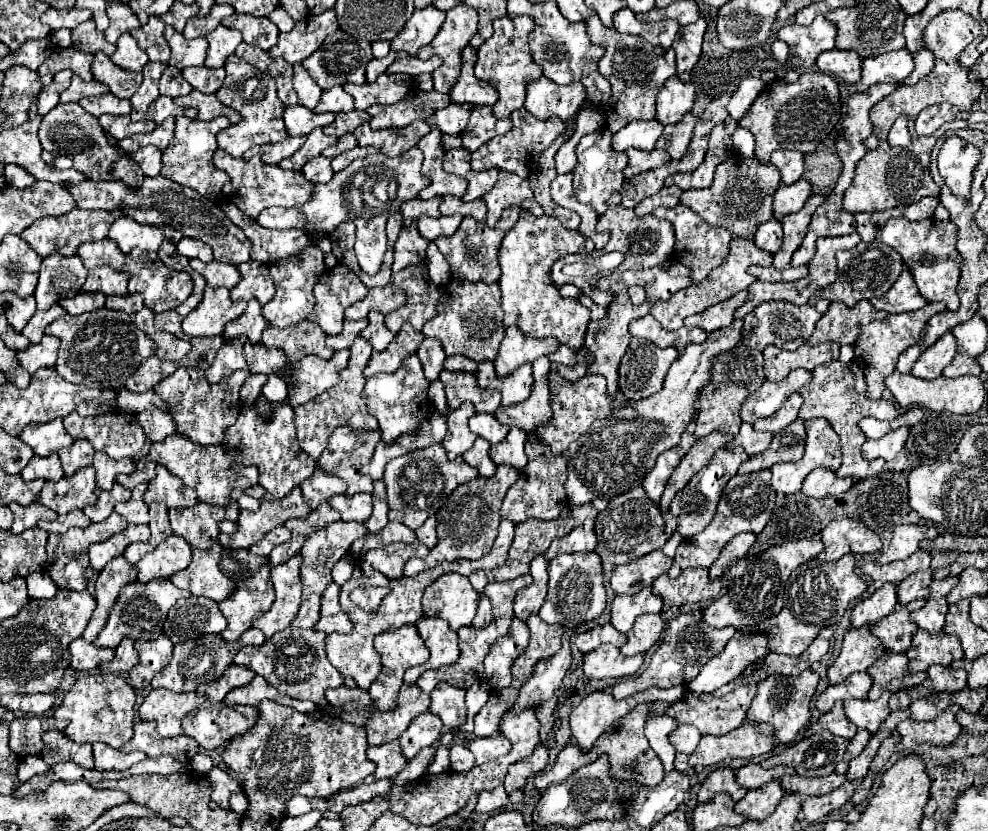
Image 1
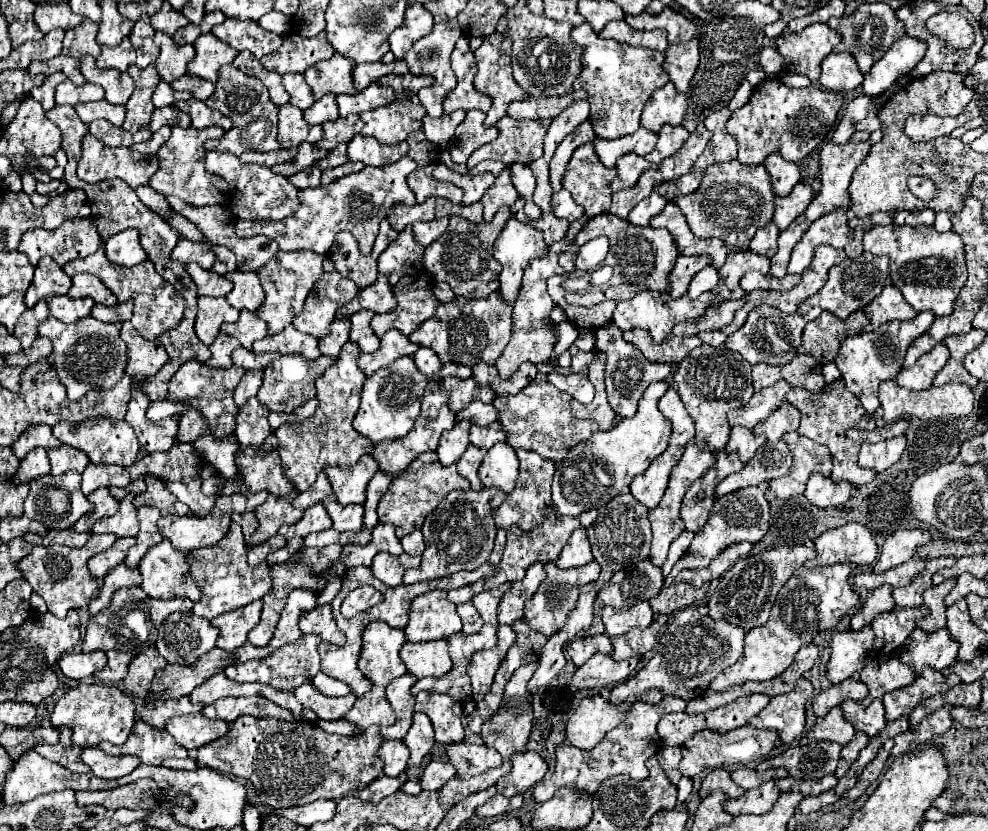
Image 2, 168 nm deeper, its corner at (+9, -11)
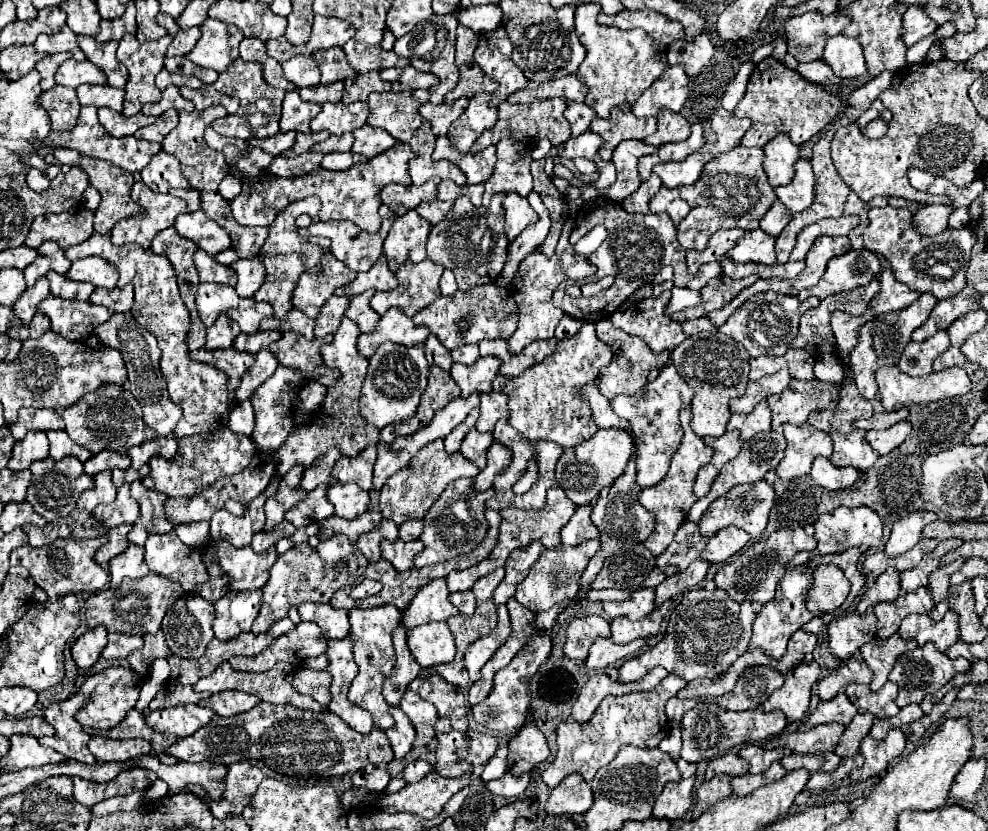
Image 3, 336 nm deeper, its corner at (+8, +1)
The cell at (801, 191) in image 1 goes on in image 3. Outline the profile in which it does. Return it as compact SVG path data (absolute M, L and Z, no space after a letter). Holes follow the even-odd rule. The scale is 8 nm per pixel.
M799 158L795 162L793 180L787 186L777 186L775 194L793 214L797 214L797 212L811 206L811 202L813 202L813 198L811 198L813 186L815 186L815 178L813 178L811 164L809 164L809 160Z

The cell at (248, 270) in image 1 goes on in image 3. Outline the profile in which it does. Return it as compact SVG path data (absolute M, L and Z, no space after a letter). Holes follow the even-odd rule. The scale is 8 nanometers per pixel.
M259 258L237 260L237 262L231 264L231 268L239 276L239 282L237 282L235 290L241 298L251 298L261 288L261 284L265 282L265 268L263 268Z

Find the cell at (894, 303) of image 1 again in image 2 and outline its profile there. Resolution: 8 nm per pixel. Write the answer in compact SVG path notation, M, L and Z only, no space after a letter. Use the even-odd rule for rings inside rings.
M886 284L882 294L872 304L868 304L868 308L864 308L864 312L870 320L870 326L866 330L874 330L874 328L878 328L890 320L912 320L918 314L904 300L900 290L896 290L892 284Z

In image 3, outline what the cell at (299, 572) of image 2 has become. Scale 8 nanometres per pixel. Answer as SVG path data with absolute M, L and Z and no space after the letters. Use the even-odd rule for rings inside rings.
M297 544L291 550L287 550L285 554L281 554L269 572L269 580L267 580L265 588L261 588L263 590L263 606L259 610L259 616L253 622L251 632L255 632L255 634L267 632L273 622L287 616L287 612L295 606L295 600L299 600L299 604L303 604L303 602L328 603L337 590L348 584L353 586L357 576L363 574L369 563L358 548L355 549L355 556L357 556L359 563L357 572L353 576L349 576L346 572L348 562L343 560L344 564L337 579L336 568L338 565L335 564L326 570L319 554L315 550L311 550L307 544Z

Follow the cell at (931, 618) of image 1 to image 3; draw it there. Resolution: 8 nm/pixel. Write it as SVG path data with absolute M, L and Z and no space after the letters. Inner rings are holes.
M957 558L955 562L947 564L947 566L939 566L931 576L929 576L929 590L935 602L935 610L929 614L933 620L941 620L945 616L945 612L949 610L947 606L947 596L949 596L949 578L953 572L957 572L961 568L961 564L965 562L965 558Z

